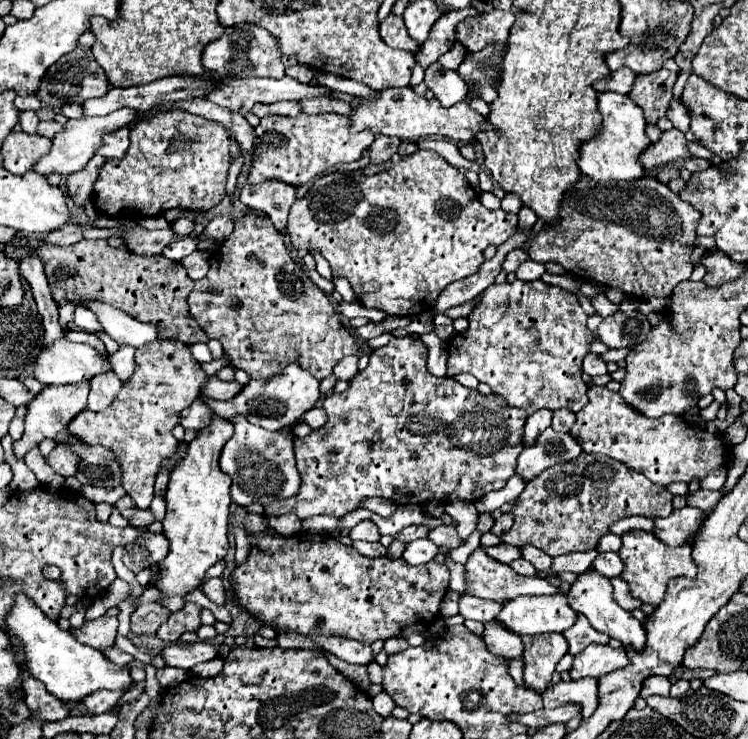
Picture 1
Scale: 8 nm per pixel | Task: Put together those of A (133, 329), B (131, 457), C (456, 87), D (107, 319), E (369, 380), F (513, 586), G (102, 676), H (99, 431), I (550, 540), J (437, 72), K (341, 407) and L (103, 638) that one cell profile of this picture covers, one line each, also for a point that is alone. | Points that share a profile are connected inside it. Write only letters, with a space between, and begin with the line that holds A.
A D
B H
C J
E K
F
G
I
L

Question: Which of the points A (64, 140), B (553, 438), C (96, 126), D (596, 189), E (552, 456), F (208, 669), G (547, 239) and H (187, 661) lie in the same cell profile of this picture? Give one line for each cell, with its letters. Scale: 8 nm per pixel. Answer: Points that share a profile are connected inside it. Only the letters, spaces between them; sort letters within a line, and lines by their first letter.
A C
B E
D G
F
H

